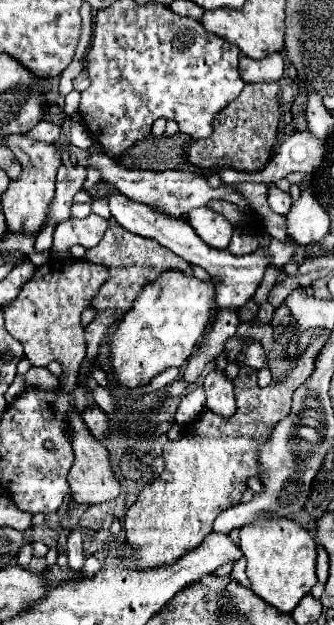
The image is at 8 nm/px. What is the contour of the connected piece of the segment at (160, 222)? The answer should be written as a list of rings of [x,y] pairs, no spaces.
[[[98,183],[94,185],[90,191],[94,193],[94,197],[104,197],[108,191],[114,191],[114,195],[110,197],[110,211],[112,211],[112,217],[128,231],[136,233],[136,235],[142,235],[142,237],[150,237],[150,239],[156,239],[158,243],[162,243],[164,247],[168,247],[170,251],[174,251],[176,255],[180,255],[182,259],[186,259],[188,263],[192,265],[200,265],[204,267],[212,279],[218,279],[218,293],[216,293],[216,305],[218,305],[218,311],[226,309],[226,307],[240,307],[242,301],[248,301],[252,299],[256,287],[260,285],[262,277],[264,277],[264,269],[268,267],[268,263],[274,263],[278,269],[282,269],[282,265],[290,259],[296,259],[298,263],[302,263],[304,259],[308,259],[304,247],[300,245],[294,245],[292,241],[288,243],[278,243],[276,239],[272,239],[270,247],[268,249],[256,249],[254,253],[250,255],[242,255],[242,257],[234,257],[230,255],[226,249],[214,249],[210,245],[206,245],[202,239],[198,239],[198,235],[194,233],[194,229],[184,221],[184,219],[174,219],[174,217],[164,217],[162,213],[158,211],[152,211],[148,209],[146,205],[142,203],[136,203],[132,199],[128,199],[126,195],[118,193],[118,189],[114,189],[112,185],[108,183]]]

